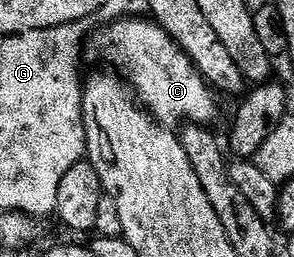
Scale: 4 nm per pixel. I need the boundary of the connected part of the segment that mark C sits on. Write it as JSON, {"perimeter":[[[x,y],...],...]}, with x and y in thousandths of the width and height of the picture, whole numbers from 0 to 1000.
{"perimeter":[[[435,70],[395,78],[361,97],[364,125],[364,233],[395,249],[401,276],[425,300],[435,331],[466,362],[483,416],[497,420],[544,482],[558,490],[622,490],[673,482],[680,490],[728,486],[745,451],[745,405],[731,393],[738,358],[711,323],[704,300],[677,276],[660,237],[636,218],[629,195],[595,160],[551,97],[514,70]]]}

